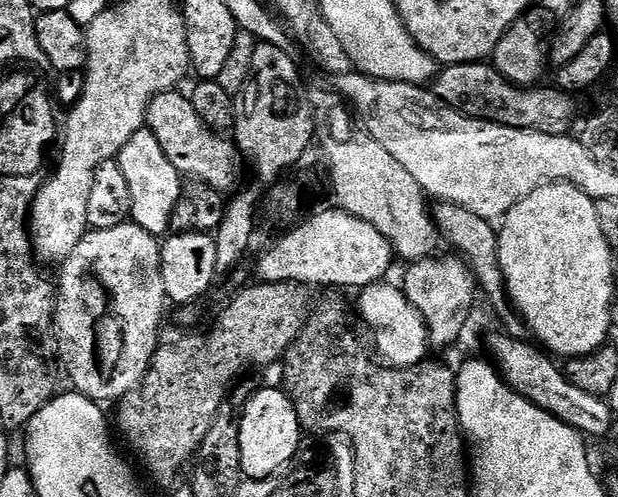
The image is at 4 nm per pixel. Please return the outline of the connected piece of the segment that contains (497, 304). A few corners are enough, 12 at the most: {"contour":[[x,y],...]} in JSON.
{"contour":[[451,201],[432,216],[474,272],[505,336],[527,340],[506,294],[498,229]]}

